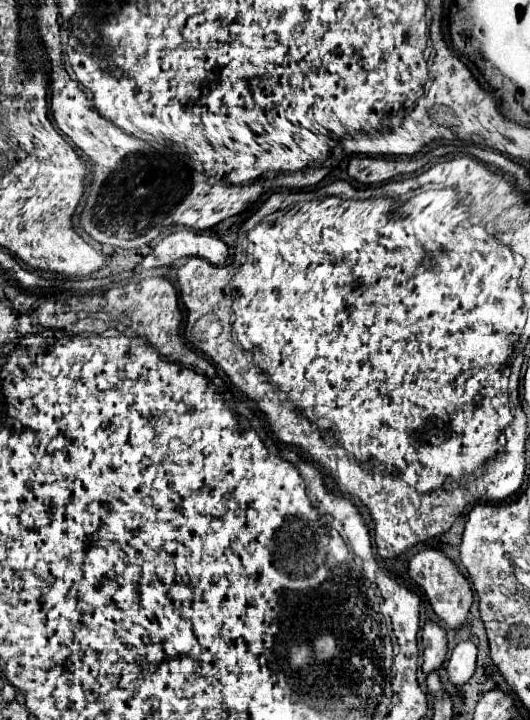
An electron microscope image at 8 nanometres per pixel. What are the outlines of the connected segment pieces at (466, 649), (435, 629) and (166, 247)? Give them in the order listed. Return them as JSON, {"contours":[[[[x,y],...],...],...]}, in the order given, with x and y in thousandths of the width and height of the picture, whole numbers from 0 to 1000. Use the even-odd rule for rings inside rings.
{"contours":[[[[889,889],[866,892],[858,897],[847,914],[847,925],[843,925],[847,947],[858,956],[870,956],[874,950],[881,950],[885,942],[896,936],[896,914],[900,914],[900,900]]],[[[809,864],[798,872],[798,936],[809,936],[817,931],[828,931],[840,911],[843,911],[843,886],[840,875],[825,867]]],[[[334,319],[292,339],[292,344],[270,358],[270,369],[315,369],[338,358],[357,356],[375,356],[402,367],[421,367],[428,358],[428,339],[413,331],[383,328],[364,319]]]]}

